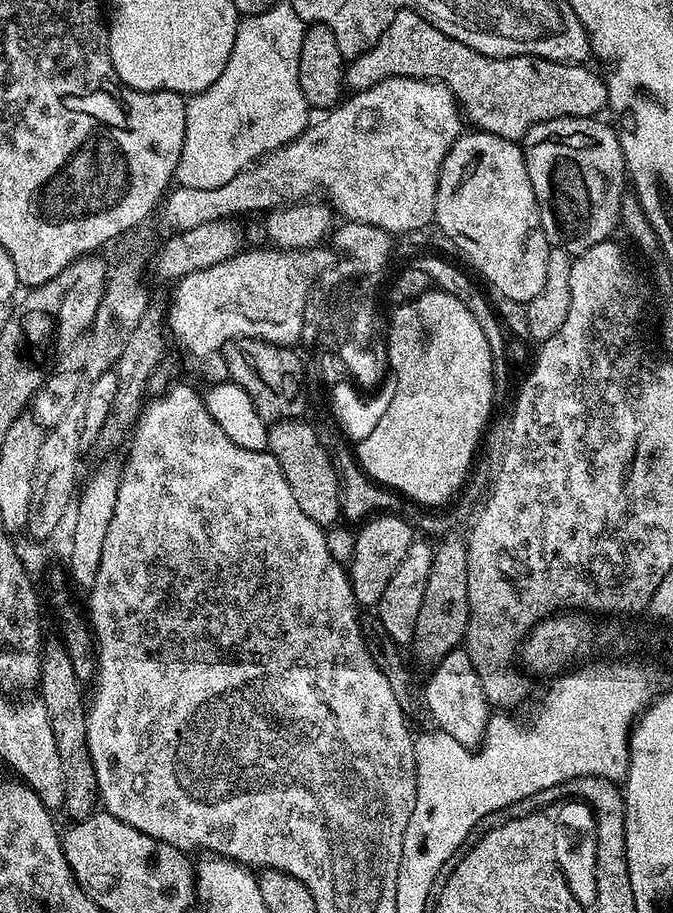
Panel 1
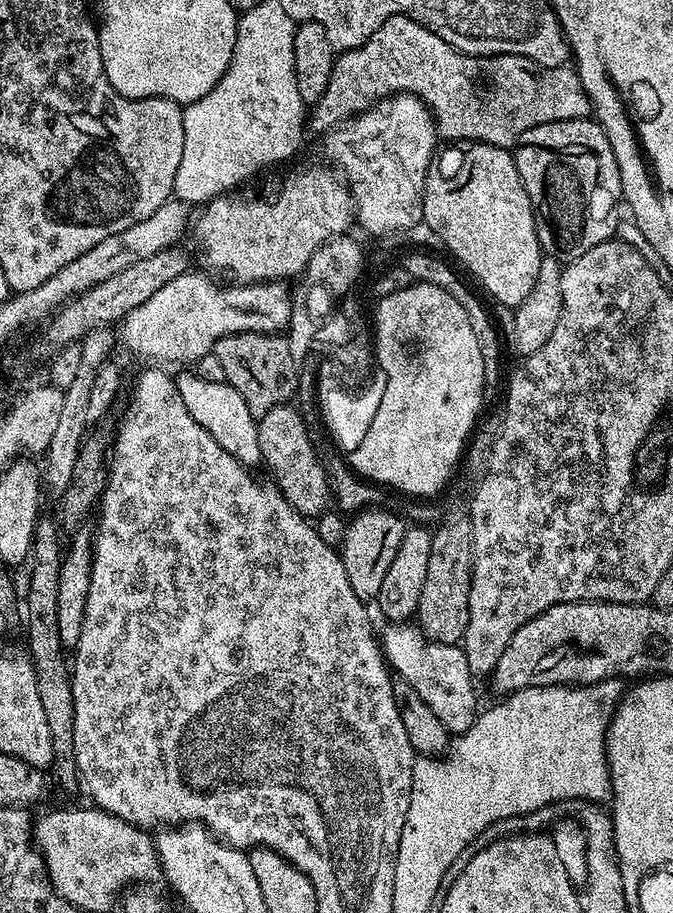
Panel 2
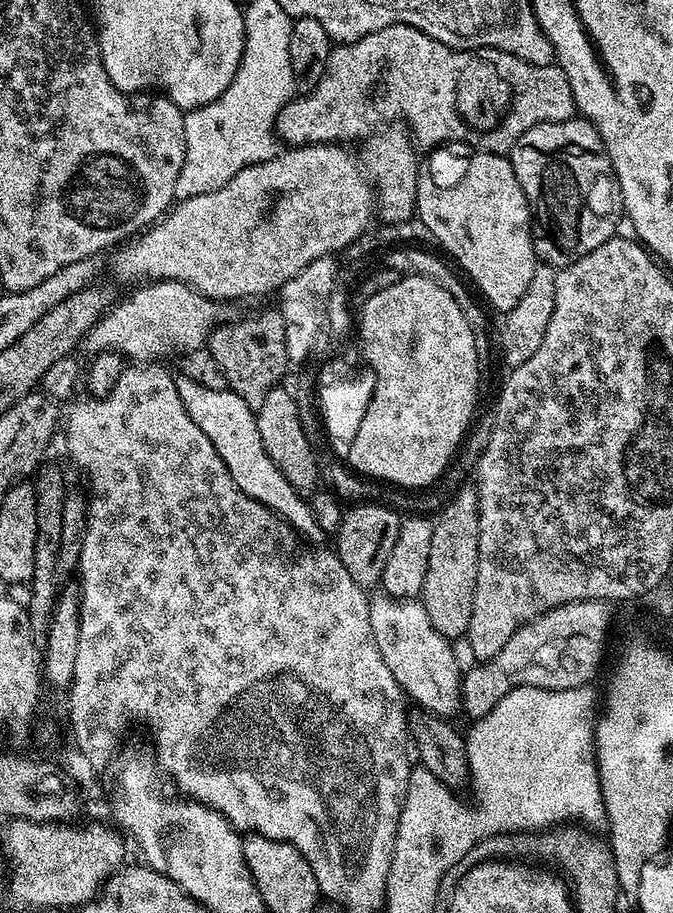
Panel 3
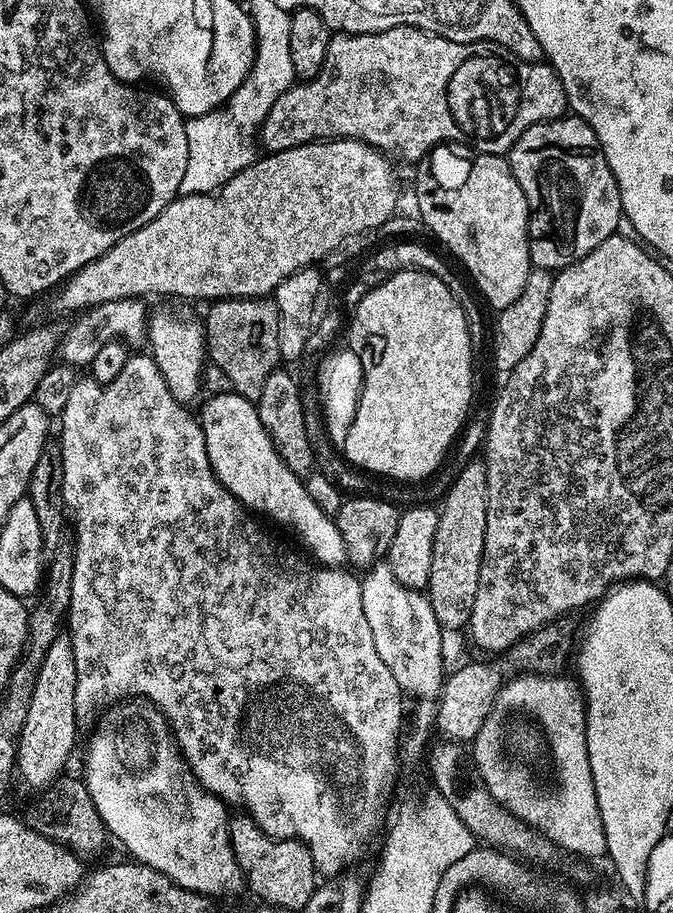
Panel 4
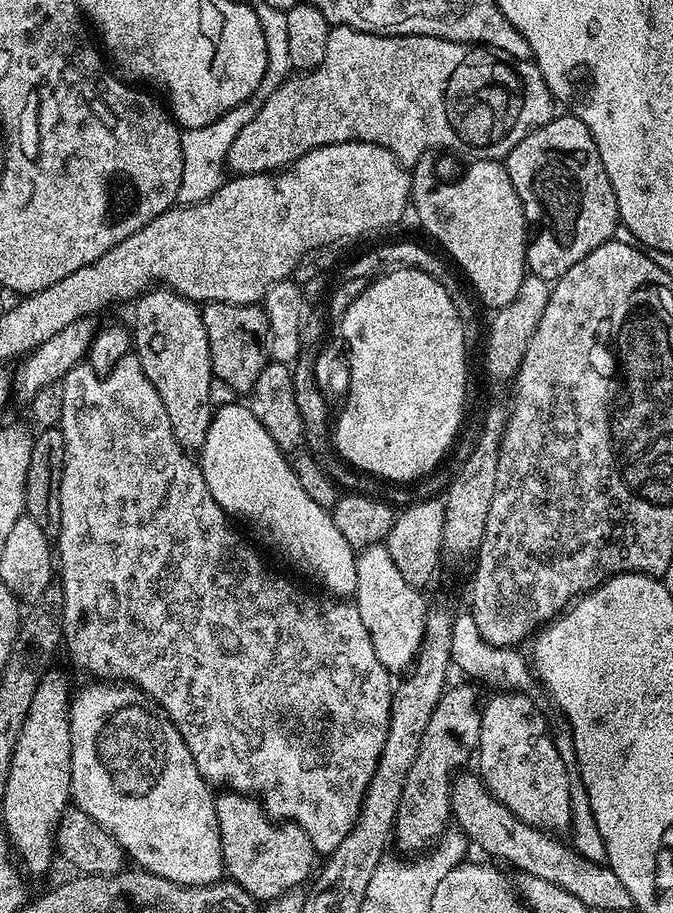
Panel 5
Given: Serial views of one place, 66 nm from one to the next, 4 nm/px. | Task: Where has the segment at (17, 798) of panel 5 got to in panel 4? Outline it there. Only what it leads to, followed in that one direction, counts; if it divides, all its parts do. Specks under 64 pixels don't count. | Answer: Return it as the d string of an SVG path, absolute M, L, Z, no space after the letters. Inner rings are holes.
M67 634L54 638L42 666L38 670L38 682L34 682L34 694L30 694L30 710L26 710L26 722L22 722L22 734L16 747L18 780L28 788L48 790L65 775L72 747L76 744L76 711L74 690L78 686L78 670L74 666L72 640Z

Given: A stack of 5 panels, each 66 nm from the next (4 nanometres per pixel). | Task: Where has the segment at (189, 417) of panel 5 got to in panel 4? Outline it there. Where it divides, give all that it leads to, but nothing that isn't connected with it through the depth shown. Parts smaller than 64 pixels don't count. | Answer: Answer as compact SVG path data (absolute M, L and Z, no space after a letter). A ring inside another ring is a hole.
M160 308L148 316L146 348L158 366L170 394L183 406L191 406L202 396L202 381L206 367L204 326L199 319L183 316L172 308ZM149 348L149 349L148 349ZM200 396L200 397L199 397Z

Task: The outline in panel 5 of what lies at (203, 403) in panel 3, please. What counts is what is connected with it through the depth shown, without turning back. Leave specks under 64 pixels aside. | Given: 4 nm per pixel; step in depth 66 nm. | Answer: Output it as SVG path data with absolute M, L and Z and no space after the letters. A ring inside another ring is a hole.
M247 403L222 405L213 411L198 463L214 502L229 517L257 524L262 531L269 532L273 542L288 555L289 562L298 571L313 576L325 593L336 598L348 598L355 593L357 553L342 538L342 530L334 526L331 511L318 506L302 490L289 457L270 438L266 426L258 422Z

